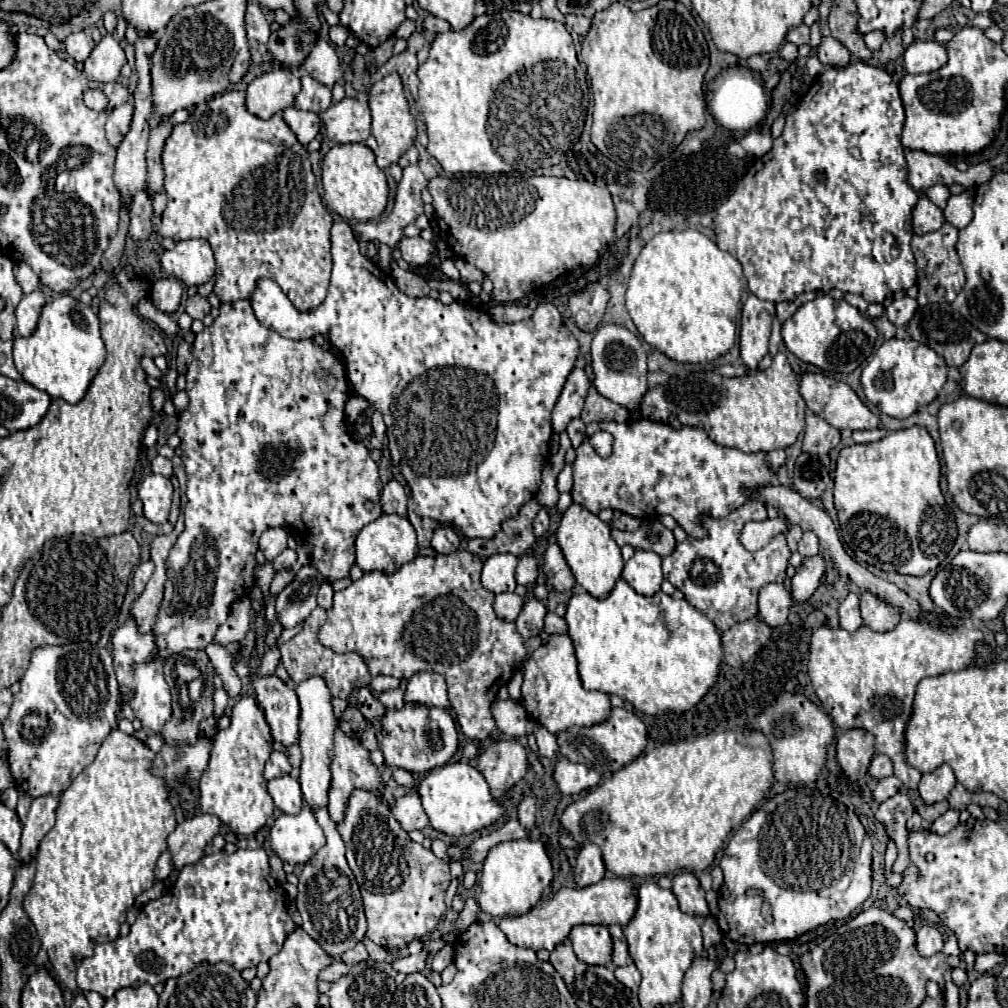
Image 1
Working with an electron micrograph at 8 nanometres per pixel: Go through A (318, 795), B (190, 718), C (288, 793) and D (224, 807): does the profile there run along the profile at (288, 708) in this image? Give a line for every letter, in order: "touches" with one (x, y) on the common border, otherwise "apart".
A: touches (299, 712)
B: apart
C: apart
D: touches (263, 714)

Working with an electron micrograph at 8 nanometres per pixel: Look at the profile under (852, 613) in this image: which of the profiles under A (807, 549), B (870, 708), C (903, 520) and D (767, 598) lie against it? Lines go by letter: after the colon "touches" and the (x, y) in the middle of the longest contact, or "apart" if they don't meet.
A: apart
B: touches (851, 631)
C: apart
D: apart

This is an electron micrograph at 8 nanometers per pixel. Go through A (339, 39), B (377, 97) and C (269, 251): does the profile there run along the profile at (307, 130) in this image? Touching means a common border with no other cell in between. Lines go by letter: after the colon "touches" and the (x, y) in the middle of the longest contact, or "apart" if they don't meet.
A: apart
B: apart
C: touches (291, 131)

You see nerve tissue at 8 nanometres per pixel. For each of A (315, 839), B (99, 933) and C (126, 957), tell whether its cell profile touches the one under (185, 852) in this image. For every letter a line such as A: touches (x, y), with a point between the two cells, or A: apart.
A: apart
B: touches (170, 833)
C: touches (190, 863)

